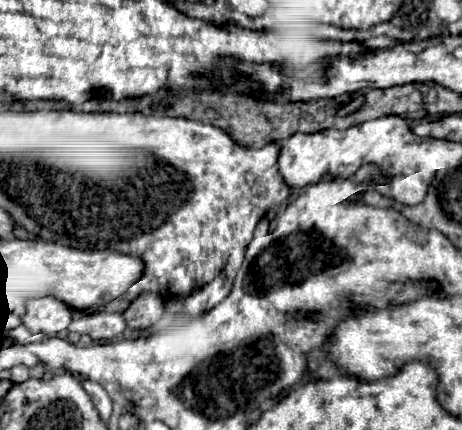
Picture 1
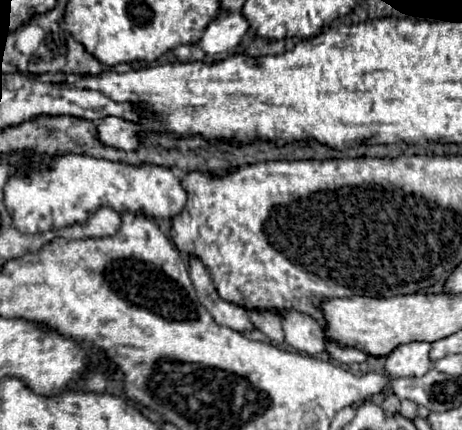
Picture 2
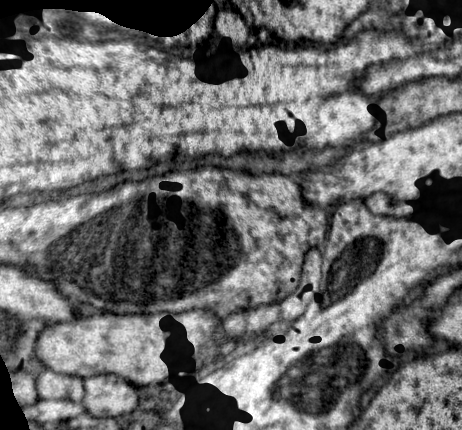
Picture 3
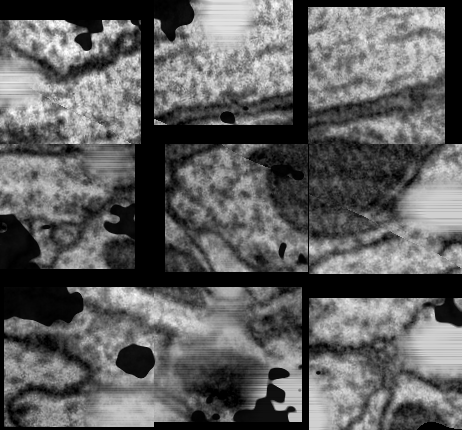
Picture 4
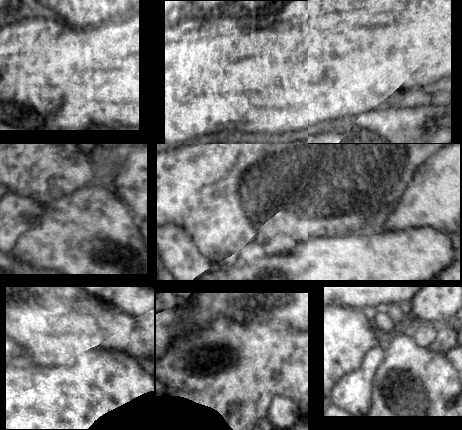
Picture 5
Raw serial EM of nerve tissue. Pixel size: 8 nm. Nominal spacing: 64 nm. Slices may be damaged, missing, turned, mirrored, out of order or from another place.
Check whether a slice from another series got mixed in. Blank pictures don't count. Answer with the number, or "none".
none

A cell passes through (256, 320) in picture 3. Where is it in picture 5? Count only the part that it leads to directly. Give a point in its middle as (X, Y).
(251, 251)

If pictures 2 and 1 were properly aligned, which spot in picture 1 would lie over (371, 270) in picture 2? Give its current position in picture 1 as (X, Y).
(100, 218)

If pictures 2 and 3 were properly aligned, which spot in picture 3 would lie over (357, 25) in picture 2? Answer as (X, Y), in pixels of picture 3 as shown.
(90, 44)

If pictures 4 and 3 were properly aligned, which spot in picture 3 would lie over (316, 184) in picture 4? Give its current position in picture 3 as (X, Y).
(165, 254)

